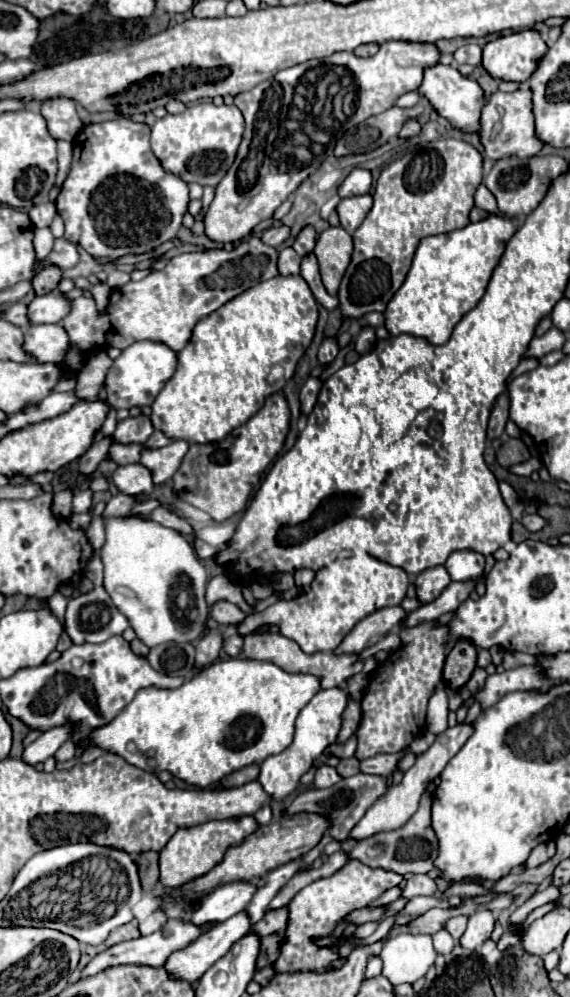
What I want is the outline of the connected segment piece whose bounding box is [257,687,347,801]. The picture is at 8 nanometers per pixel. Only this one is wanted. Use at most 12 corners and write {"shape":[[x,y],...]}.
{"shape":[[319,691],[301,709],[289,747],[257,781],[281,801],[335,743],[347,693]]}

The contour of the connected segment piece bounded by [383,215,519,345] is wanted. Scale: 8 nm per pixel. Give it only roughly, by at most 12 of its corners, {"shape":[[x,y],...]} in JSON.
{"shape":[[517,219],[425,237],[385,309],[443,345],[485,293]]}

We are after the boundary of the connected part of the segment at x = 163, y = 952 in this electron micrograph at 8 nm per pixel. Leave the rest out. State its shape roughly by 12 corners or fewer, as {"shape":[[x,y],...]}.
{"shape":[[167,919],[149,937],[123,941],[99,953],[83,977],[111,965],[161,967],[171,953],[203,931]]}

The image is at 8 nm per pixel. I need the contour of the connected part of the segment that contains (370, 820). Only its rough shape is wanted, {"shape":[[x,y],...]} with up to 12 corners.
{"shape":[[439,733],[415,765],[353,827],[361,841],[411,819],[419,799],[473,733]]}

